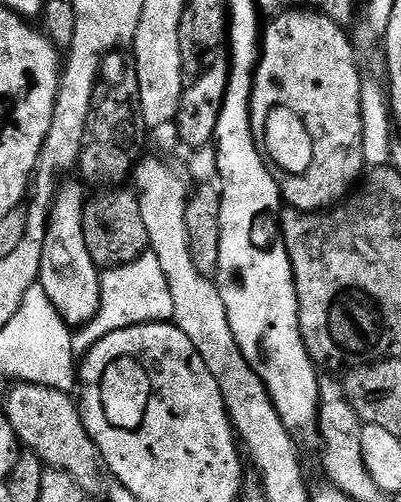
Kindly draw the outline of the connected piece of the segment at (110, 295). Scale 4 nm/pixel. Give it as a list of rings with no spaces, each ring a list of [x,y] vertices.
[[[151,250],[134,262],[122,264],[118,268],[108,268],[100,274],[100,305],[90,322],[80,325],[72,333],[72,351],[87,354],[99,340],[123,328],[135,324],[158,324],[172,320],[174,302],[170,298],[170,286],[162,266]]]

